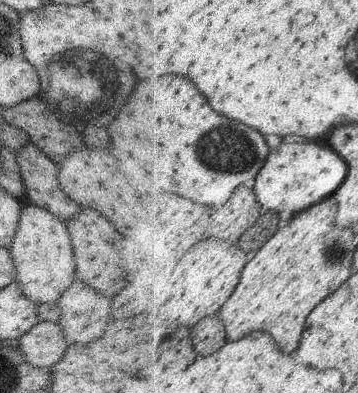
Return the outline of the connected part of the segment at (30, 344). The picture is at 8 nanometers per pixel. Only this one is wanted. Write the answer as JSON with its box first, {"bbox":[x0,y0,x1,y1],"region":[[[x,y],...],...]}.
{"bbox":[19,321,69,368],"region":[[[41,321],[19,339],[25,360],[37,368],[51,368],[57,364],[69,345],[59,322]]]}

